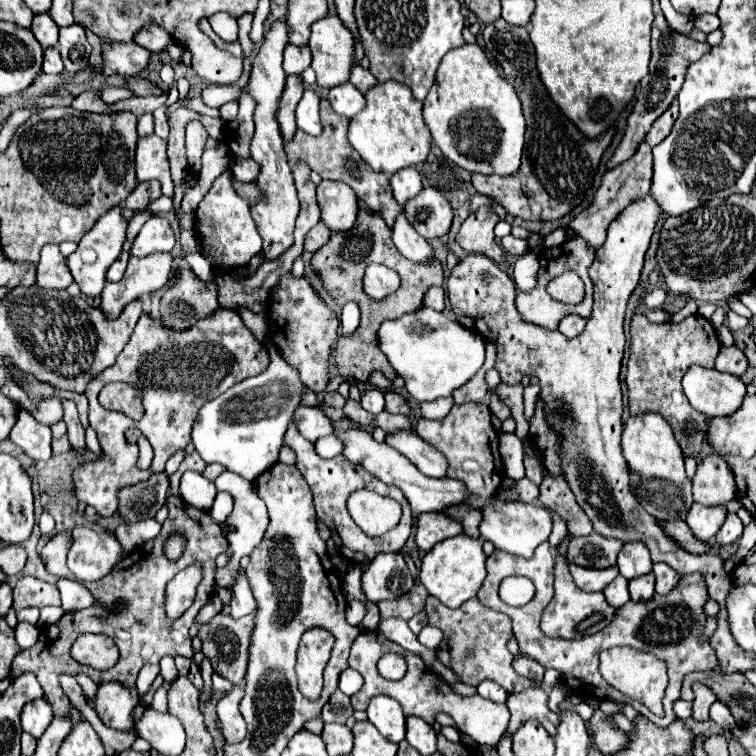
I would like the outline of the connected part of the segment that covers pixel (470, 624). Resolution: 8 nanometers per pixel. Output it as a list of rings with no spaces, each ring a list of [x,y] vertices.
[[[433,596],[427,598],[425,612],[429,616],[429,624],[441,628],[445,634],[445,642],[447,642],[449,654],[451,654],[449,660],[445,660],[445,664],[451,666],[465,684],[471,684],[473,680],[477,680],[477,684],[481,684],[483,680],[495,680],[509,694],[521,692],[523,688],[539,686],[539,684],[519,676],[511,666],[513,654],[507,650],[507,640],[511,638],[513,632],[511,632],[511,620],[505,614],[483,606],[477,598],[467,600],[467,604],[463,604],[463,608],[451,610]]]

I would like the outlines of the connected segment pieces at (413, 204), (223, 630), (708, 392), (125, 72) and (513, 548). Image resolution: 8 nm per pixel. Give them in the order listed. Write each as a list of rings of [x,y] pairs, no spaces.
[[[425,188],[405,204],[405,216],[423,238],[441,238],[451,228],[453,210],[441,192]]]
[[[217,614],[209,624],[199,628],[199,636],[203,640],[203,654],[211,660],[215,672],[229,680],[233,686],[243,684],[245,670],[247,670],[247,656],[249,656],[249,644],[251,644],[251,632],[255,628],[253,622],[255,614],[249,614],[245,618],[233,620],[231,616],[221,616]]]
[[[691,366],[683,376],[683,392],[689,404],[707,416],[727,416],[741,408],[745,384],[741,378],[701,366]]]
[[[105,42],[103,44],[103,74],[105,76],[135,76],[147,68],[151,52],[135,42]]]
[[[495,500],[495,504],[483,508],[483,520],[479,524],[479,534],[483,540],[491,542],[497,550],[531,558],[535,548],[545,542],[551,534],[551,516],[539,504],[513,504]]]

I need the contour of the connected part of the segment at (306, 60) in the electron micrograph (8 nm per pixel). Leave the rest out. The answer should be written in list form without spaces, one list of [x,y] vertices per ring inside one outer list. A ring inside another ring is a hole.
[[[289,44],[285,48],[285,60],[283,60],[283,70],[287,74],[301,74],[305,68],[311,64],[311,50],[309,46],[293,46]]]

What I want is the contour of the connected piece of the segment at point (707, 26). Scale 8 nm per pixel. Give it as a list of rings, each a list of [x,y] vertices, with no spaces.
[[[703,14],[699,18],[695,18],[695,28],[703,30],[705,34],[713,32],[715,28],[719,28],[719,18],[715,14]]]

